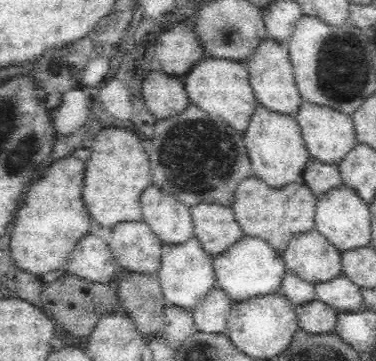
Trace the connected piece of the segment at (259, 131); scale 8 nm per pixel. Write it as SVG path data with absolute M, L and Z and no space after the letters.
M261 104L256 105L249 118L249 125L244 129L243 143L253 175L273 188L281 188L298 181L309 158L303 143L297 122L291 115L281 115Z

